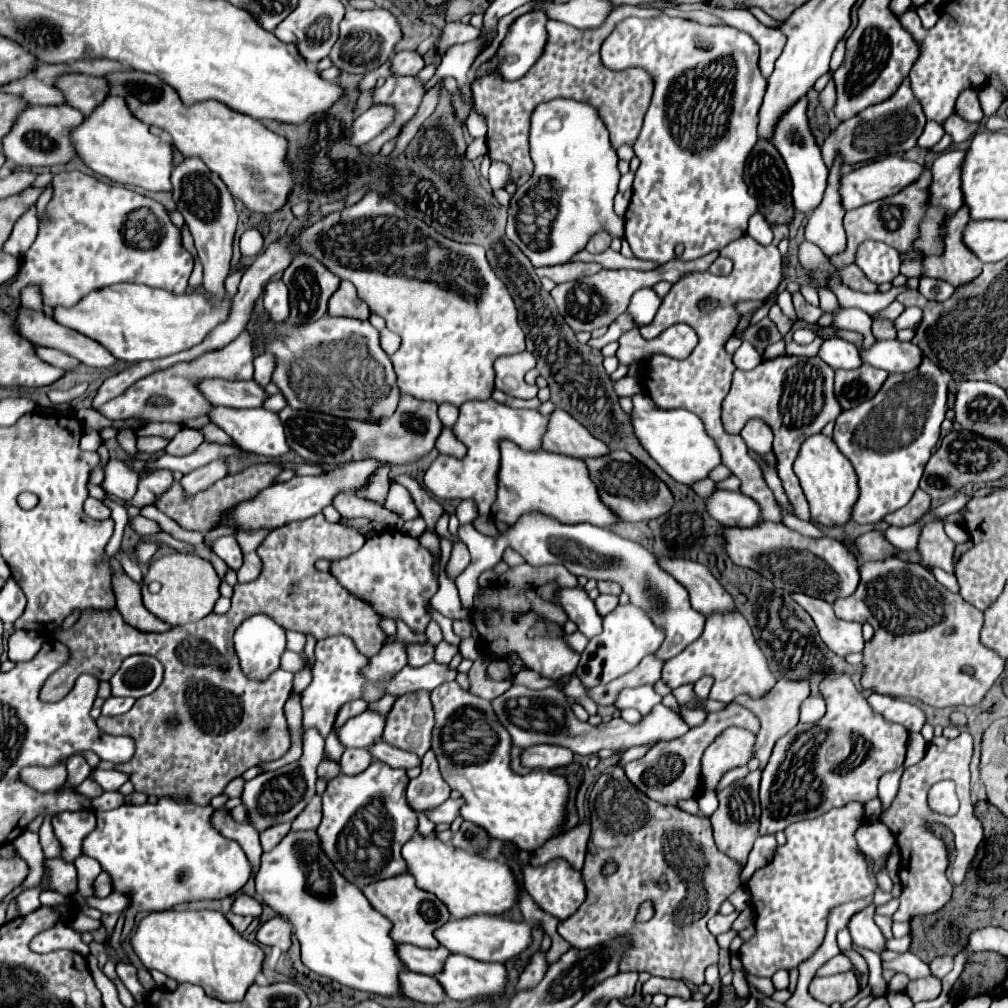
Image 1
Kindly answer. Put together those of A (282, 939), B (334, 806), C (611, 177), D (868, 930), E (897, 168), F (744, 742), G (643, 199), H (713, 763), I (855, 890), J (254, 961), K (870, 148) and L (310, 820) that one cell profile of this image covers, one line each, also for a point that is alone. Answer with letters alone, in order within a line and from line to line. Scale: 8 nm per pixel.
A
B
C
D
E
F H
G
I
J
K
L

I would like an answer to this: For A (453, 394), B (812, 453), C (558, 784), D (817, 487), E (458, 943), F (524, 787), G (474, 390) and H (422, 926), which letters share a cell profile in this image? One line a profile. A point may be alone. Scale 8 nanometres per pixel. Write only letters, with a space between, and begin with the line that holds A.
A G
B D
C F
E
H

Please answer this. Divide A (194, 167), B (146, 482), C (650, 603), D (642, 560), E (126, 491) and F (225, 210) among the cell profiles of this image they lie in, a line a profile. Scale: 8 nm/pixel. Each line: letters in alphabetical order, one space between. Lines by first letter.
A F
B
C D
E

